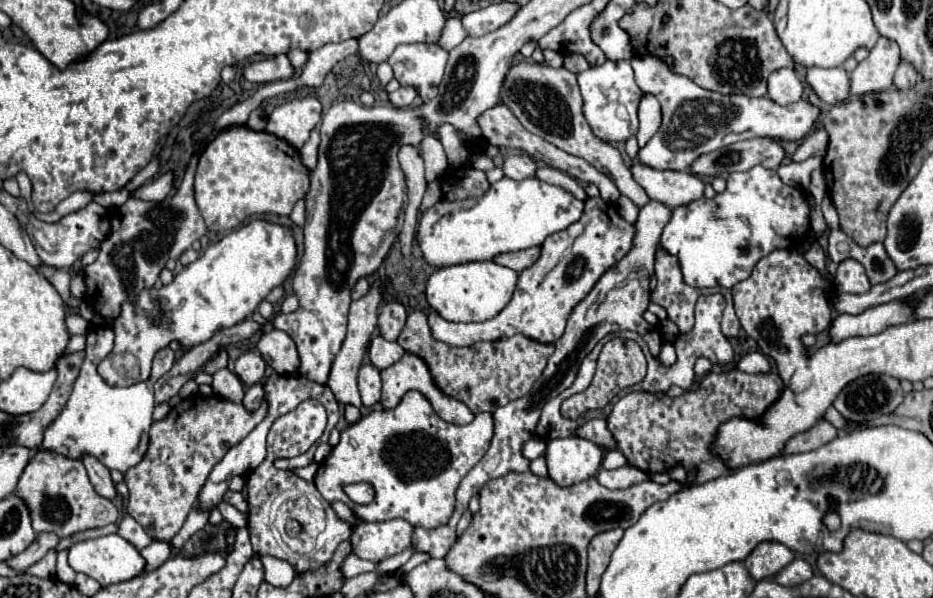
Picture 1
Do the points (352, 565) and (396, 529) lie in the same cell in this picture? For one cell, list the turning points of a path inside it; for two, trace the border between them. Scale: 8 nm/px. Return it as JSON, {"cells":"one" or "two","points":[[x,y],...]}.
{"cells":"two","points":[[351,552],[354,552],[358,557],[374,560]]}

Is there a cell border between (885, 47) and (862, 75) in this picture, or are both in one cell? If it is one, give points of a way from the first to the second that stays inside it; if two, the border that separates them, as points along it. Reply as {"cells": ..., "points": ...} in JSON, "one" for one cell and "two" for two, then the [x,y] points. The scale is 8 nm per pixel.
{"cells":"one","points":[[874,62]]}

